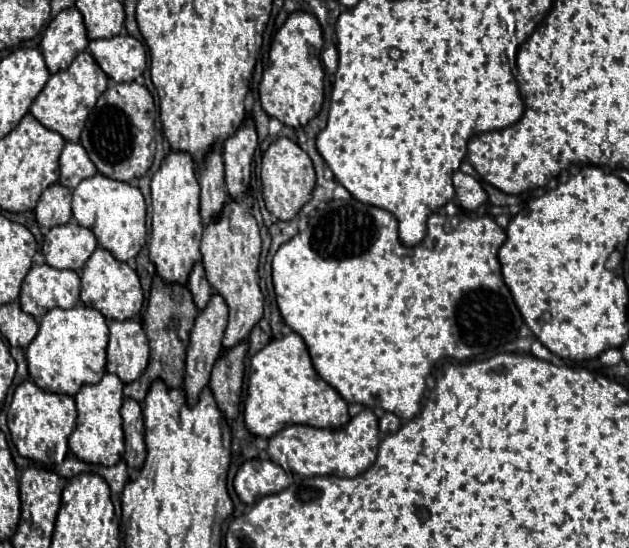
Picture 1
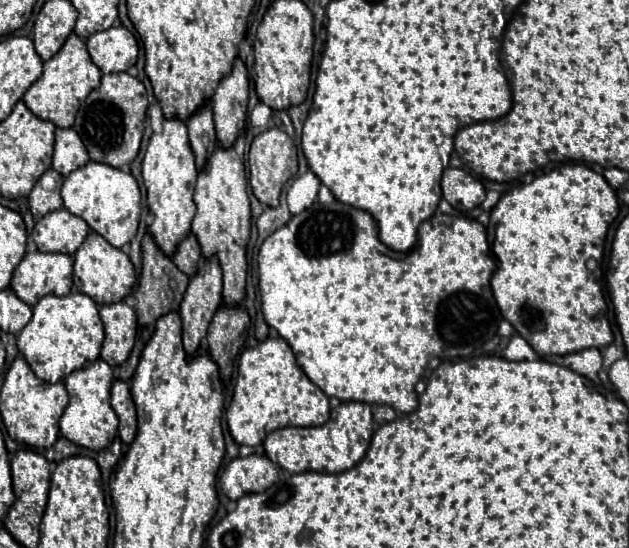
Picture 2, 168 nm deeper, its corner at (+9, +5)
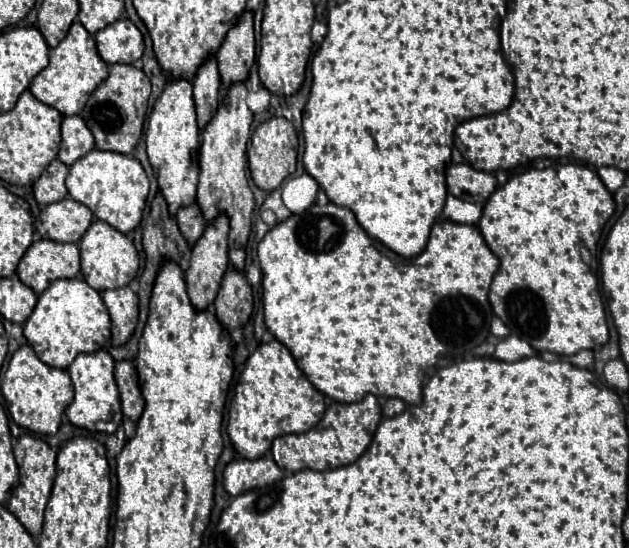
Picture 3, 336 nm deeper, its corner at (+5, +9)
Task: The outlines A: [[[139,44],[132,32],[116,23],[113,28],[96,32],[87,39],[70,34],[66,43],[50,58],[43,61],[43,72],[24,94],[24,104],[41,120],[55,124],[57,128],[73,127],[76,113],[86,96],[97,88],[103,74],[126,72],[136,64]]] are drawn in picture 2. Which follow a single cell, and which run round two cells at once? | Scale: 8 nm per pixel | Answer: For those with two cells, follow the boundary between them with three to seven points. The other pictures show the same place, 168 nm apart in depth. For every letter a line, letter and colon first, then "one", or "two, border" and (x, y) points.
A: two, border (85, 39), (84, 43), (91, 61), (103, 73)

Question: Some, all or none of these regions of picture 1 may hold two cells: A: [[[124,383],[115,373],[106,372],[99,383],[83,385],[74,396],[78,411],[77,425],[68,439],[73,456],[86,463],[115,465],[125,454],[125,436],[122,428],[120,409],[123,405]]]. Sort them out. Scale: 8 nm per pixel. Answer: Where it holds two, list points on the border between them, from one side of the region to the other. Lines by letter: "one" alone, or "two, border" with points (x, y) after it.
A: one

